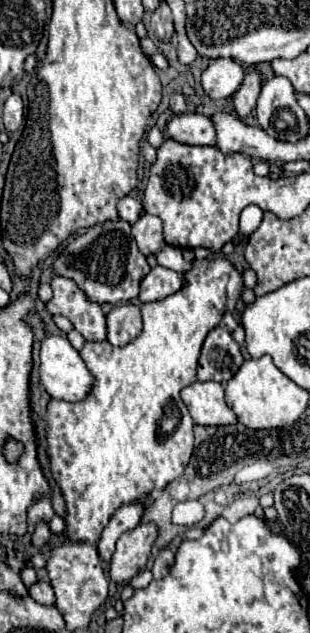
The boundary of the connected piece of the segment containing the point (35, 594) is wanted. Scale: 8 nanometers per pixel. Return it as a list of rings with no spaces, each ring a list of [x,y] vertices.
[[[37,579],[31,587],[29,587],[29,595],[41,603],[41,605],[53,605],[55,603],[55,595],[53,595],[53,589],[47,581],[43,579]]]

